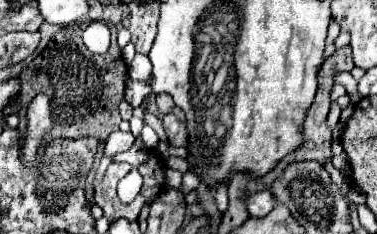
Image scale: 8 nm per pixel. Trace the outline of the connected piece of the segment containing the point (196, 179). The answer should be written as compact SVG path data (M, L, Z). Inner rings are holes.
M184 172L184 174L182 174L182 184L180 184L178 190L180 190L182 194L188 194L188 192L196 190L198 184L200 184L200 176L198 176L198 174L194 174L194 172Z

